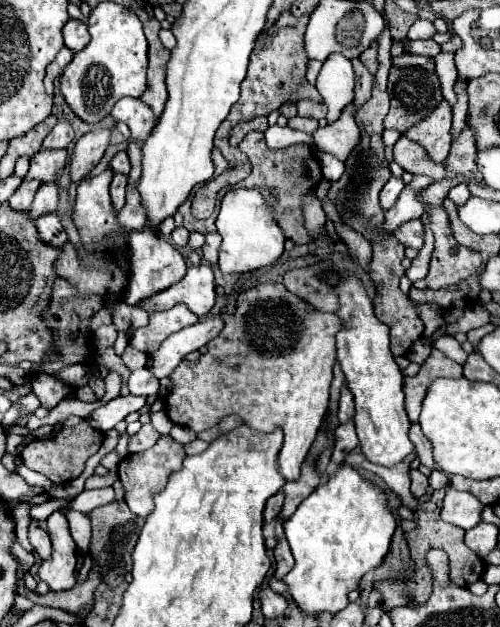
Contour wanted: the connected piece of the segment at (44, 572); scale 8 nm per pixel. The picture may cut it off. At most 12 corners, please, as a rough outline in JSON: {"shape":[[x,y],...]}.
{"shape":[[64,513],[48,517],[50,559],[38,577],[50,591],[76,585],[76,543]]}

